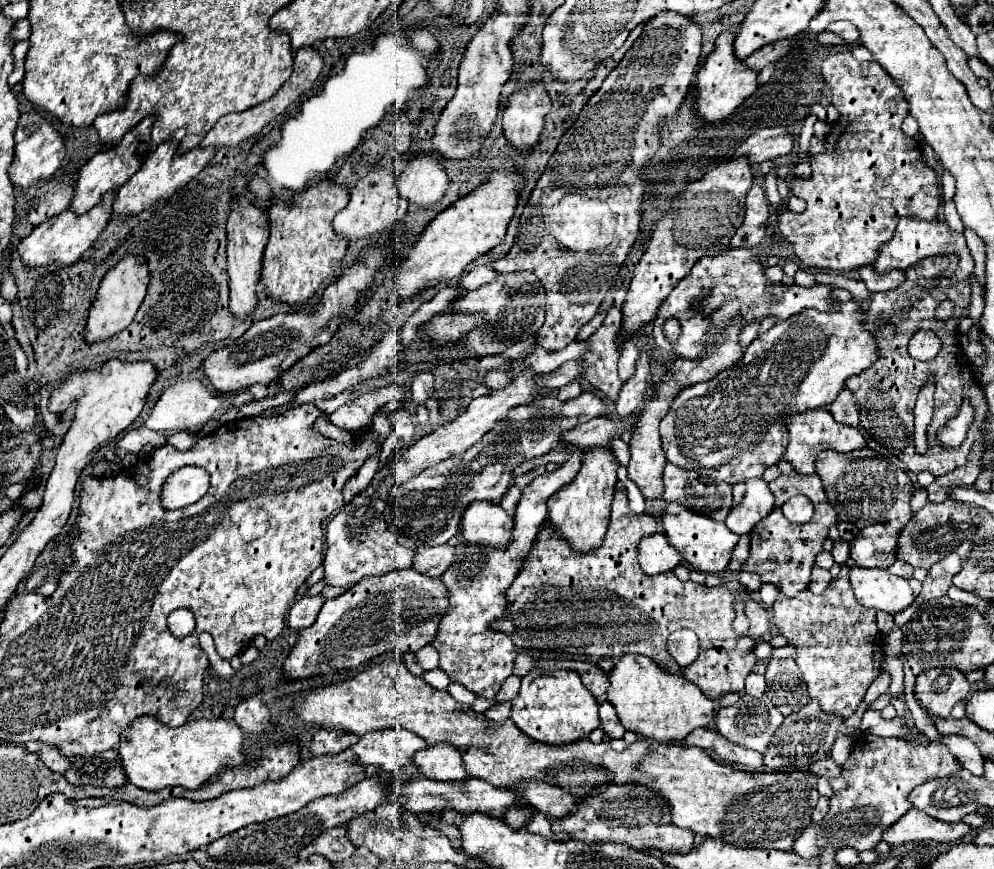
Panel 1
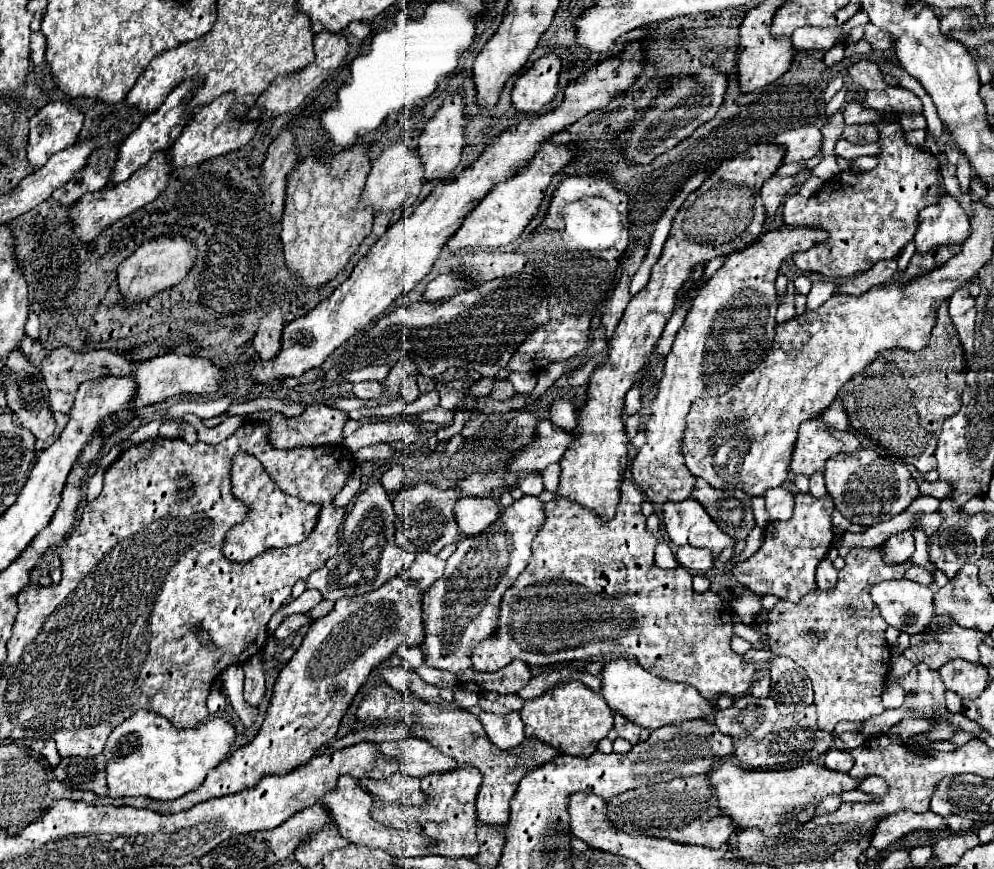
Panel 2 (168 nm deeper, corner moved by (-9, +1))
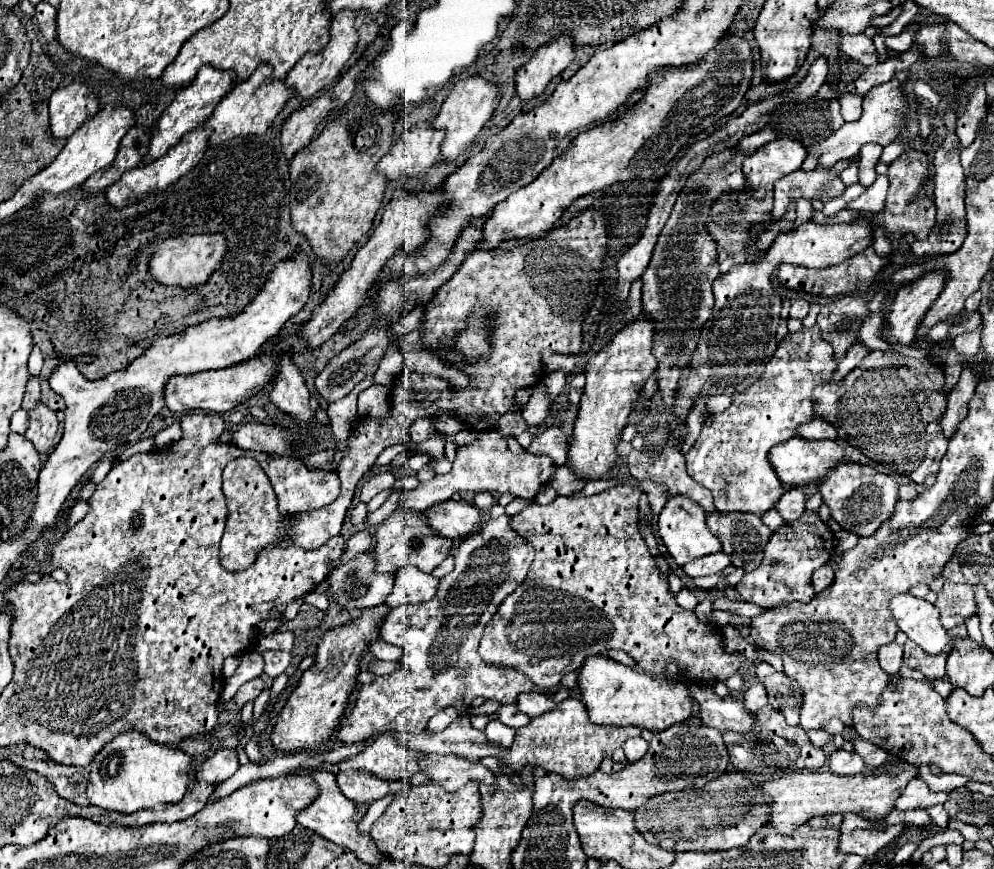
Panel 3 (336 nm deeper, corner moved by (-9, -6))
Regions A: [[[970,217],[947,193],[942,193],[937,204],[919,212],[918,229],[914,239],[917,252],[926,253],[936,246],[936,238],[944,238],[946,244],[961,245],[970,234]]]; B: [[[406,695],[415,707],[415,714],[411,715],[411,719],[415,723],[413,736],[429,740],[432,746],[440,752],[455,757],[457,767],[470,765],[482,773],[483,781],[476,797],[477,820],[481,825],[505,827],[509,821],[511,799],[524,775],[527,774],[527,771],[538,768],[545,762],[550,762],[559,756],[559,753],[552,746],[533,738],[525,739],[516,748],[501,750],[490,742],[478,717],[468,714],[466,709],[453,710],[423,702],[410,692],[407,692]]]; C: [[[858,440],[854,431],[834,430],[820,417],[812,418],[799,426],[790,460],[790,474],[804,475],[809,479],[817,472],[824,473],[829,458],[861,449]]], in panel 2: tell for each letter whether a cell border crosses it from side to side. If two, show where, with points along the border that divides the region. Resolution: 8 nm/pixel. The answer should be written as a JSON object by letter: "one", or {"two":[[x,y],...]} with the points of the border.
{"A":"one","B":"one","C":"one"}

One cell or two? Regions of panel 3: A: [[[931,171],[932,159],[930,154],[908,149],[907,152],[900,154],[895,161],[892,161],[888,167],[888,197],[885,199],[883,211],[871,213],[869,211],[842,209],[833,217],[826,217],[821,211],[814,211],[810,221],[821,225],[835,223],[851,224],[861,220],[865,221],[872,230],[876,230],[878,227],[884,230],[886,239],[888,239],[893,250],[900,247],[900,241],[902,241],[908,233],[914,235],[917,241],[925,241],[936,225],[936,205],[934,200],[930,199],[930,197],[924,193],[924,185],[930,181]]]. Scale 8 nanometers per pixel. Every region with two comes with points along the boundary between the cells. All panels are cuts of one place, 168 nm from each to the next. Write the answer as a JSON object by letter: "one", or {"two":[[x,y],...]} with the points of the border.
{"A":"one"}

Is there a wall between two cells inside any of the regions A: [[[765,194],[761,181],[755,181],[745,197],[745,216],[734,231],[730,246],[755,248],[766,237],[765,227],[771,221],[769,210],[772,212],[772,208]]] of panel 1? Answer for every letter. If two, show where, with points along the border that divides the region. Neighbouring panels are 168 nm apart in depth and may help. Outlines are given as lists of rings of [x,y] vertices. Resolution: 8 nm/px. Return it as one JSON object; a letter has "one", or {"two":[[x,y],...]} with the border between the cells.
{"A":"one"}

